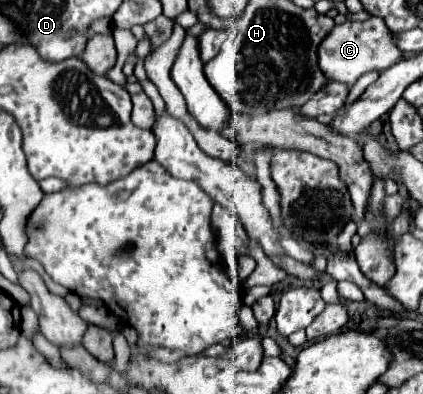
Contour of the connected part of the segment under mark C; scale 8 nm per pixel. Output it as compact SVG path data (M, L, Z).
M372 16L372 18L364 20L364 22L346 20L344 24L334 26L334 30L326 36L322 46L318 48L318 56L320 56L322 72L330 80L354 86L362 74L374 72L374 70L382 72L382 70L394 66L402 58L402 52L394 44L392 32L382 22L382 18Z

